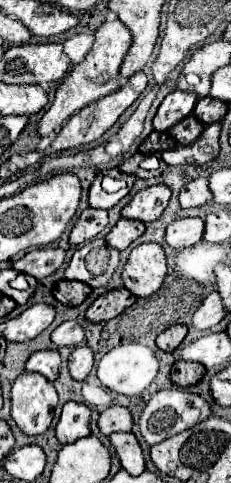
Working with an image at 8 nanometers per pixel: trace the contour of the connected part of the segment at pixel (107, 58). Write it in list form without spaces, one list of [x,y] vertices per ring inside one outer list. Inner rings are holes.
[[[114,19],[114,21],[106,21],[102,23],[96,33],[94,33],[94,45],[90,49],[90,53],[84,57],[82,63],[78,63],[70,73],[68,77],[60,83],[60,87],[56,89],[56,99],[52,103],[52,107],[44,113],[40,125],[38,125],[38,133],[42,137],[54,133],[58,127],[62,127],[74,113],[78,113],[80,109],[84,109],[86,105],[90,105],[92,101],[98,101],[110,93],[114,93],[116,89],[120,89],[120,83],[118,83],[118,69],[120,69],[120,63],[124,61],[128,49],[132,45],[132,35],[128,31],[128,27]]]

